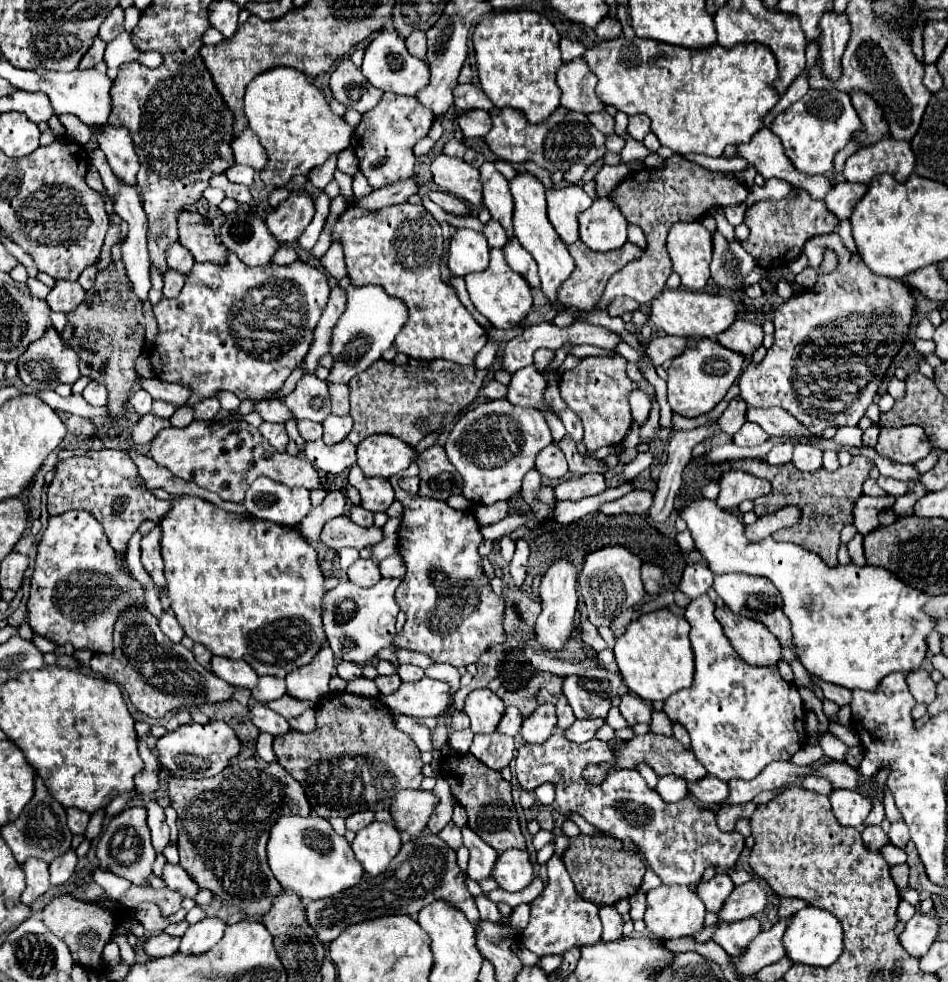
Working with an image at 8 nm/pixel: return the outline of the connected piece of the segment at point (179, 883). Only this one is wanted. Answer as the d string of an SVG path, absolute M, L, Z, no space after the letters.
M166 865L164 867L164 875L162 879L166 881L166 885L172 891L200 891L198 885L194 885L194 881L190 881L188 873L180 867L180 865Z

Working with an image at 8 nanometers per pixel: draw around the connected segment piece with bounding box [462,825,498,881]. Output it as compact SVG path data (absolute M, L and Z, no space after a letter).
M468 825L462 827L462 839L470 851L470 861L468 861L468 869L466 869L468 877L474 881L488 879L498 861L498 851L492 849L490 845L486 845Z

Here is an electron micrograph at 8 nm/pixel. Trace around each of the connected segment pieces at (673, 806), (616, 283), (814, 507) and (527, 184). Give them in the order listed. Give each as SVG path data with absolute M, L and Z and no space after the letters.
M556 731L542 745L526 743L518 749L516 777L524 791L534 791L542 783L552 783L556 787L552 807L558 813L568 815L570 811L576 811L598 831L622 841L632 841L640 847L646 865L666 885L696 885L708 867L734 867L744 849L744 837L738 831L720 831L712 809L696 807L692 797L684 797L678 803L666 803L634 769L612 767L600 785L590 785L582 777L582 771L592 763L614 763L614 753L606 741L590 739L578 745L568 741L562 731Z
M672 155L664 159L662 167L644 167L640 171L632 171L620 185L612 189L608 199L612 199L628 223L642 227L646 235L646 249L638 261L624 265L618 273L614 273L606 285L602 299L598 301L598 309L606 309L614 297L628 295L638 303L652 301L658 293L666 289L666 279L672 273L672 263L666 253L666 235L674 223L680 221L698 221L712 207L730 207L740 205L748 197L748 187L740 183L734 173L710 171L698 163L688 161L682 155Z
M854 457L848 467L840 467L834 473L828 473L826 469L820 469L818 473L804 473L804 471L794 469L792 463L770 465L758 459L738 459L738 461L732 461L730 465L732 469L754 473L756 477L764 477L772 483L772 493L758 497L754 501L756 515L766 515L786 505L798 505L802 509L802 521L796 527L774 533L776 541L796 543L808 551L818 553L826 565L830 567L838 565L836 555L838 555L838 545L840 545L840 529L846 523L852 523L852 507L856 499L862 495L862 483L868 479L870 469L874 467L872 461L868 461L866 457Z
M516 173L516 177L510 181L510 193L514 199L514 235L520 241L520 245L532 253L532 257L538 263L538 273L542 281L542 291L548 297L552 307L560 307L556 299L556 289L570 277L574 271L574 259L568 253L564 241L558 237L554 227L550 225L546 217L546 199L544 199L544 185L530 173Z

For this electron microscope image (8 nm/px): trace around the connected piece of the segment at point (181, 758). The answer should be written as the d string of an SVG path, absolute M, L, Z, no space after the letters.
M212 721L206 725L190 723L160 737L156 743L156 751L160 763L172 775L188 779L204 779L204 777L214 777L228 767L230 759L240 753L240 741L236 733L222 721Z

